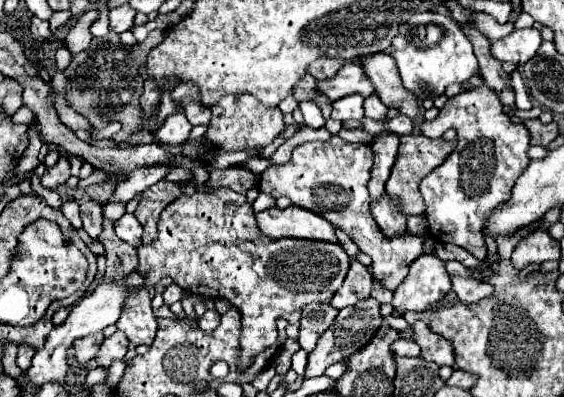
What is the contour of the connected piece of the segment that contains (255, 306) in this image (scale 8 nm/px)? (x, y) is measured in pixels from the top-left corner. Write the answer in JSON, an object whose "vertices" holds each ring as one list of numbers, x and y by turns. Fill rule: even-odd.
{"vertices":[[216,188,208,194,194,192,192,196,180,196,168,204,158,220,158,238,138,248,138,272,144,276,148,288,156,288,162,278,172,278,184,292,228,300,242,316,242,356,240,368,246,368,260,350,276,342,276,320,284,318,288,324,298,324,302,308,310,302,330,302,338,286,342,286,350,268,350,258,342,246,318,240,298,238,268,238,260,234,252,206,244,194,236,194,228,188]]}

